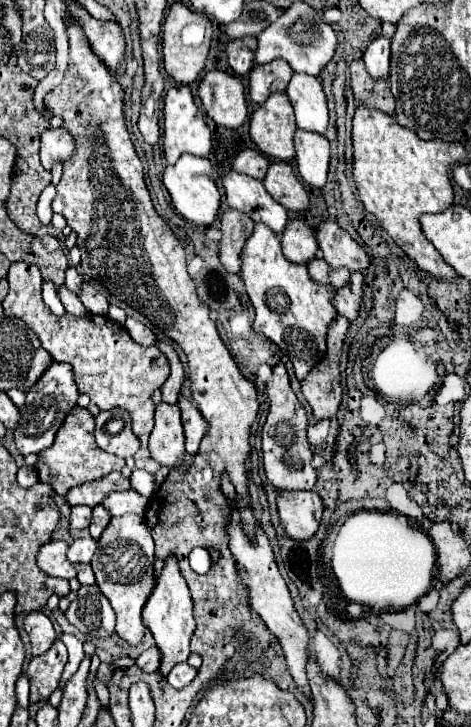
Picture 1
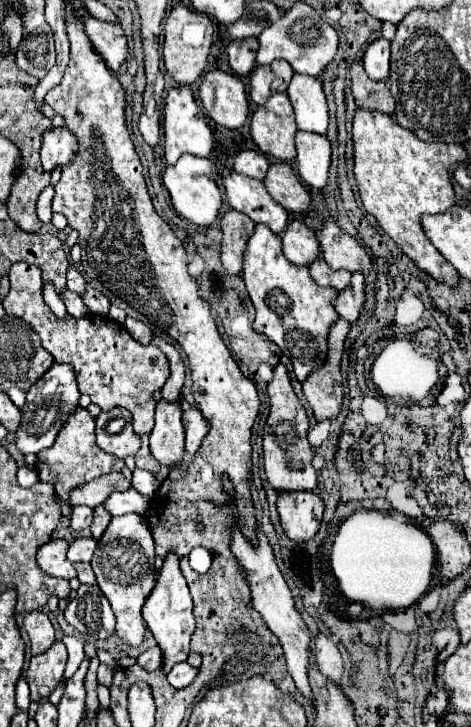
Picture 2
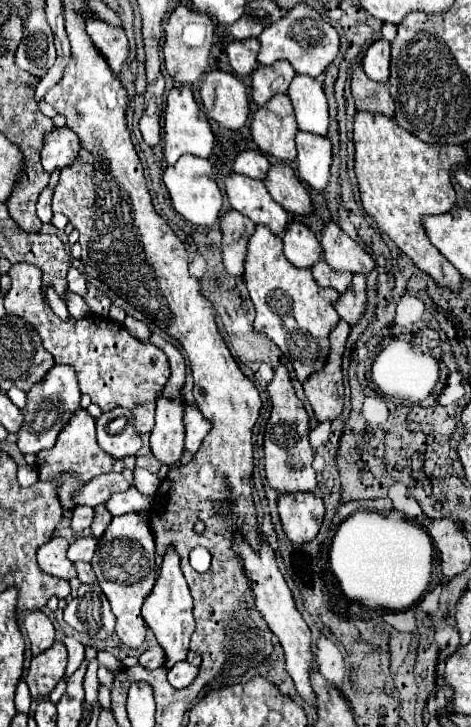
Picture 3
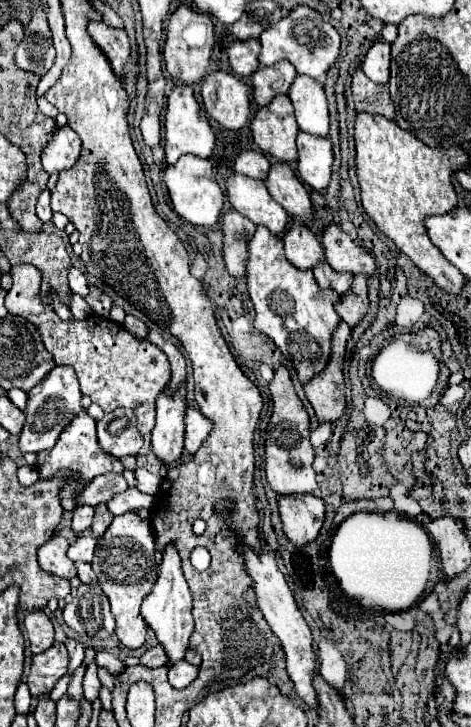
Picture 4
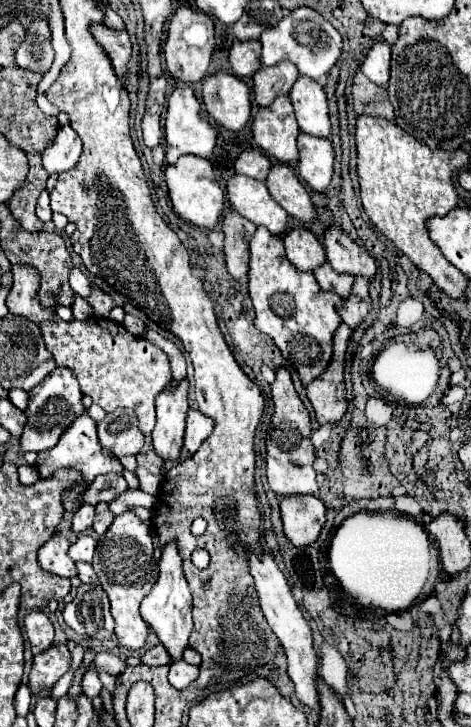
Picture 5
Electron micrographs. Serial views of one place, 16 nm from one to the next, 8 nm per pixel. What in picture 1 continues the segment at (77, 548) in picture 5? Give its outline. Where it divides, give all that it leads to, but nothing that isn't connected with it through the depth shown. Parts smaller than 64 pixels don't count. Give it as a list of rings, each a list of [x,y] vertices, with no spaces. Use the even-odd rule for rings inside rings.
[[[86,536],[86,538],[78,538],[70,544],[70,550],[68,550],[68,560],[70,562],[90,562],[92,560],[92,554],[96,550],[96,540]]]

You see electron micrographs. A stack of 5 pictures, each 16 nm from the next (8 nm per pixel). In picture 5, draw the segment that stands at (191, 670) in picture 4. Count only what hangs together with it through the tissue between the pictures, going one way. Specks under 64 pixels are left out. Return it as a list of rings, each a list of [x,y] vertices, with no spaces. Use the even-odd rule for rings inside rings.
[[[176,660],[174,664],[170,664],[170,674],[168,674],[168,680],[174,688],[178,690],[184,690],[188,688],[200,674],[200,666],[192,666],[184,660]]]

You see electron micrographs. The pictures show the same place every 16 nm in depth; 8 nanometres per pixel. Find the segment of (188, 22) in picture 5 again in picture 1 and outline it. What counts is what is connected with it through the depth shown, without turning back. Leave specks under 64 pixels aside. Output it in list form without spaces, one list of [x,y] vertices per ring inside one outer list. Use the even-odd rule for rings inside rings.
[[[174,4],[164,20],[164,42],[162,42],[162,58],[166,72],[178,82],[178,84],[192,84],[200,78],[208,50],[212,42],[212,22],[208,16],[192,12],[184,4]]]

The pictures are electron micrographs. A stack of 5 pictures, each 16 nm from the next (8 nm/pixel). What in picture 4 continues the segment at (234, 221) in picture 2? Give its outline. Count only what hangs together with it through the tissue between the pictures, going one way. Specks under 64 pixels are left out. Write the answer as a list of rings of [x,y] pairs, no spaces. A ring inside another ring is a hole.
[[[236,210],[224,214],[222,218],[224,262],[226,262],[226,270],[234,278],[246,276],[246,258],[248,258],[246,248],[248,248],[248,240],[252,238],[254,230],[256,230],[256,224],[240,216]]]

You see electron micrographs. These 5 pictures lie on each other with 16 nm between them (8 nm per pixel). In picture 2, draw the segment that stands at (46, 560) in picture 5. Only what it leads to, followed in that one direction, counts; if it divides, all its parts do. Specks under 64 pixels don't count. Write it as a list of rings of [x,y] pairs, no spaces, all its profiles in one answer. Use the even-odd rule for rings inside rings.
[[[62,538],[50,540],[38,550],[38,566],[50,576],[72,580],[76,576],[76,570],[74,570],[74,564],[66,558],[66,550],[68,550],[66,540]]]

